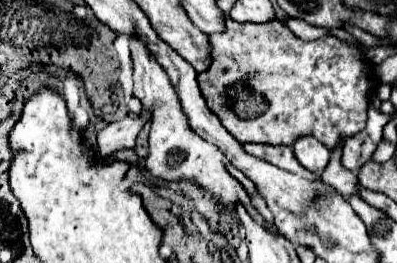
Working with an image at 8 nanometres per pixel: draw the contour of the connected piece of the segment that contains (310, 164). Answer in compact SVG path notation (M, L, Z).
M300 137L298 141L294 141L292 149L300 165L304 165L312 173L320 173L328 165L330 149L326 149L326 145L322 145L316 137Z

